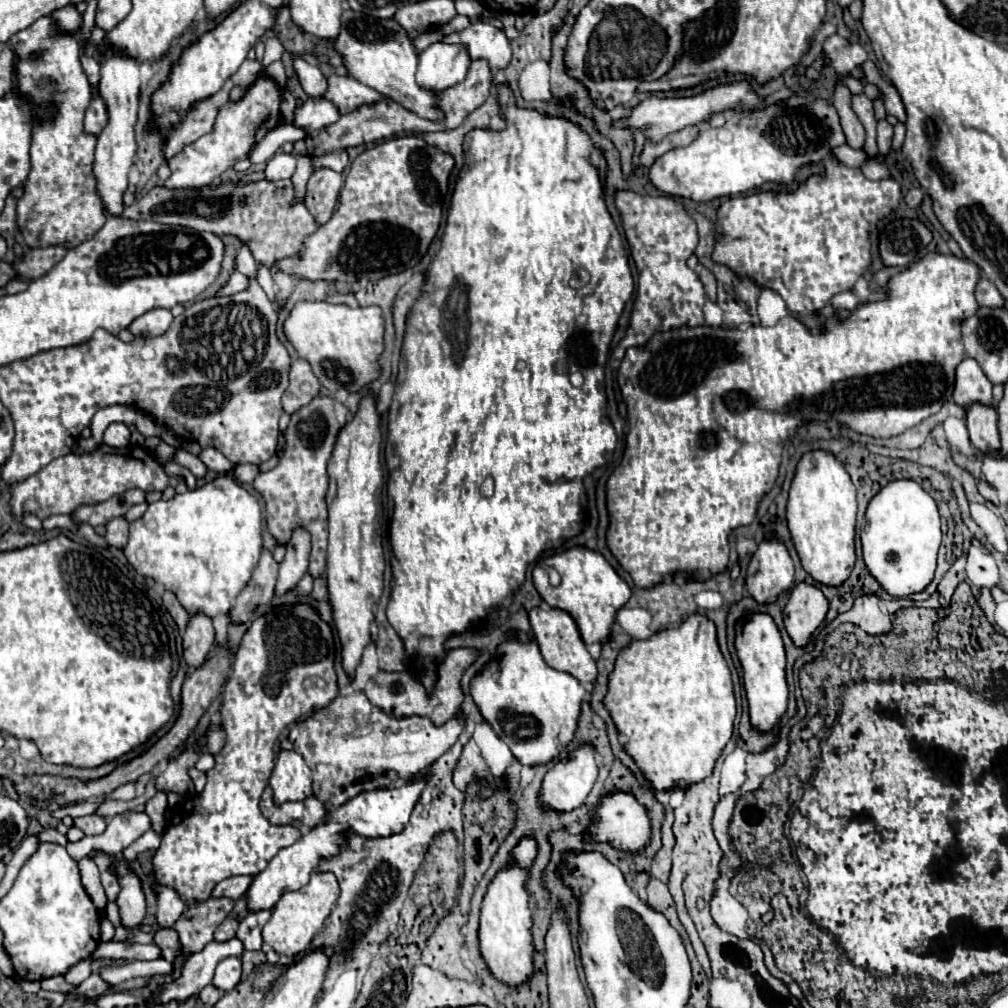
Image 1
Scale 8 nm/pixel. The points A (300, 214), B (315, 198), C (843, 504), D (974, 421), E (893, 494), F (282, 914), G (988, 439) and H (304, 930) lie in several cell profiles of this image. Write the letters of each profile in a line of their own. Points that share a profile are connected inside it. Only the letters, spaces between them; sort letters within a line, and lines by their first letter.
A
B
C
D G
E
F H

